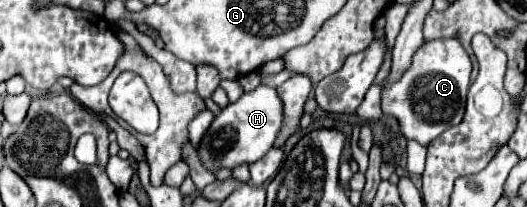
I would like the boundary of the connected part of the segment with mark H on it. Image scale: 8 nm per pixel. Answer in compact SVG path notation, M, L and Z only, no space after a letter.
M259 86L253 92L243 94L237 102L227 104L219 112L219 116L215 116L209 130L205 132L197 148L201 164L211 174L215 174L221 168L233 170L241 164L253 164L255 160L263 158L267 150L271 150L275 136L279 132L281 120L283 120L283 108L281 108L281 100L275 88Z

